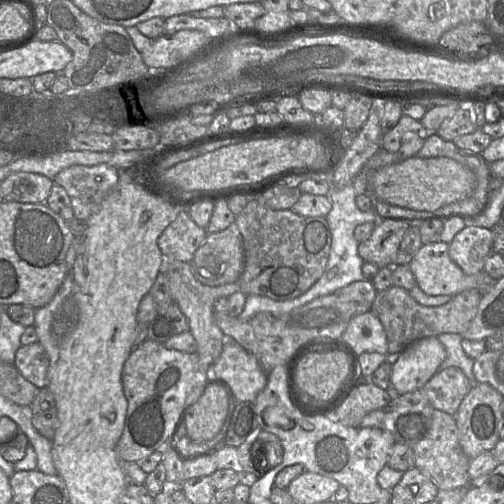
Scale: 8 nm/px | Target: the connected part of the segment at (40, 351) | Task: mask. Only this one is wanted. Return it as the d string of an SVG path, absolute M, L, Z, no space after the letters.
M39 342L21 345L15 355L14 366L38 388L48 387L49 364L47 352Z

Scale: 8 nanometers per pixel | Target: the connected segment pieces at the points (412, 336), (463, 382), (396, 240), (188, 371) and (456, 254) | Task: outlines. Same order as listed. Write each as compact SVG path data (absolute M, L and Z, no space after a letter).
M391 286L377 292L370 312L380 320L384 328L388 353L398 355L412 342L425 337L436 337L442 333L462 334L475 317L481 297L482 293L477 289L470 289L452 296L444 305L428 307L413 299L408 290Z
M447 367L439 369L421 388L421 393L434 409L453 416L470 389L470 381L459 368Z
M384 218L371 236L358 244L358 254L365 262L382 267L393 267L400 243L410 227L409 219Z
M146 339L133 348L122 370L122 385L128 406L122 434L115 450L122 461L141 462L153 451L170 444L174 425L183 419L186 395L210 377L210 365L194 353L167 349Z
M467 224L449 243L450 258L468 275L483 271L483 261L491 251L491 229Z

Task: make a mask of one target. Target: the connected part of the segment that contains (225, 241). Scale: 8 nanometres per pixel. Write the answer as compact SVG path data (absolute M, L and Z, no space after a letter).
M235 222L226 229L208 233L189 262L195 279L203 285L219 286L236 282L244 269L242 236Z

